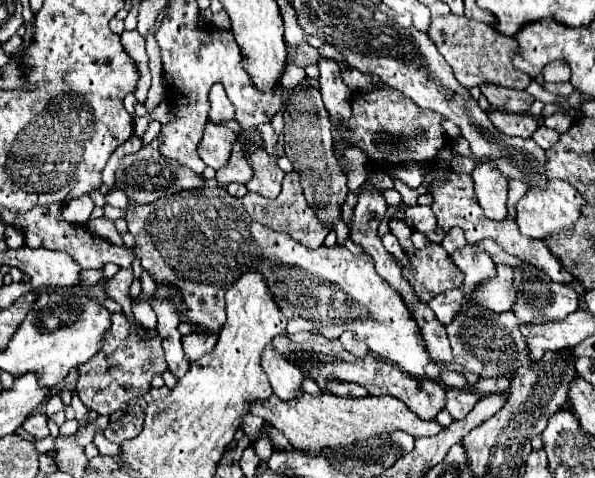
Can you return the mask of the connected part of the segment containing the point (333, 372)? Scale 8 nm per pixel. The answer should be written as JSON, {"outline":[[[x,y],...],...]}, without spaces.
{"outline":[[[335,339],[333,345],[329,345],[325,353],[313,353],[311,359],[315,361],[297,361],[297,367],[305,373],[305,377],[311,377],[323,391],[327,387],[327,381],[349,381],[363,385],[369,395],[393,395],[401,399],[419,419],[433,419],[441,411],[441,399],[445,397],[445,389],[431,379],[413,379],[411,375],[403,373],[393,361],[381,359],[375,353],[367,353],[365,357],[351,355],[345,347],[341,347],[341,341]]]}

